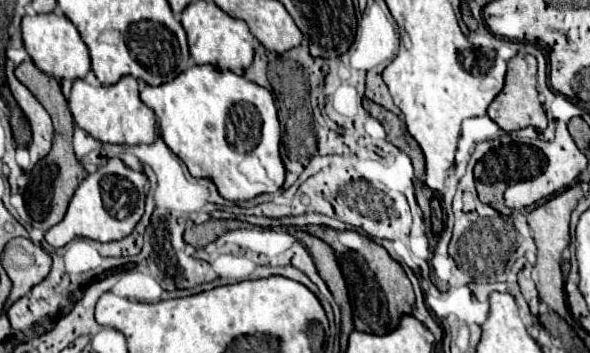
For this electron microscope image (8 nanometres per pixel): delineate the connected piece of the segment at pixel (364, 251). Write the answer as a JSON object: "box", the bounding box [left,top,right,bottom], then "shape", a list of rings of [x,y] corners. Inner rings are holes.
{"box":[318,227,414,335],"shape":[[[318,227],[318,239],[322,239],[334,249],[334,255],[338,259],[340,271],[346,279],[350,293],[350,303],[354,311],[354,329],[376,335],[384,335],[396,329],[400,317],[410,313],[414,303],[414,291],[402,267],[390,259],[386,249],[376,245],[368,237],[360,235],[358,231],[334,231],[328,227]],[[340,237],[356,237],[356,243],[346,245],[340,241]]]}

